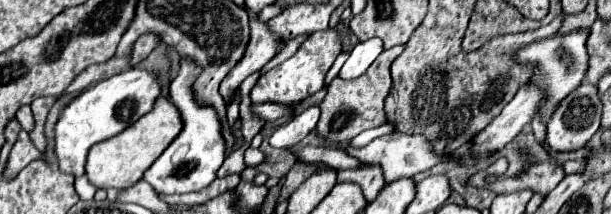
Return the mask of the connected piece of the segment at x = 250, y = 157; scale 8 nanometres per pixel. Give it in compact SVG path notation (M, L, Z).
M248 147L246 153L244 153L244 161L246 161L248 167L256 167L256 165L260 165L264 159L266 159L266 155L264 155L262 151L258 151L258 149L252 149L252 147Z

